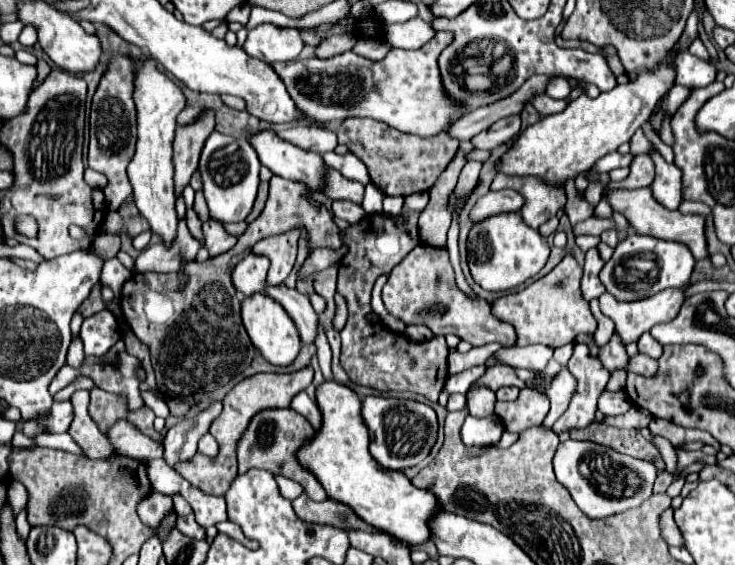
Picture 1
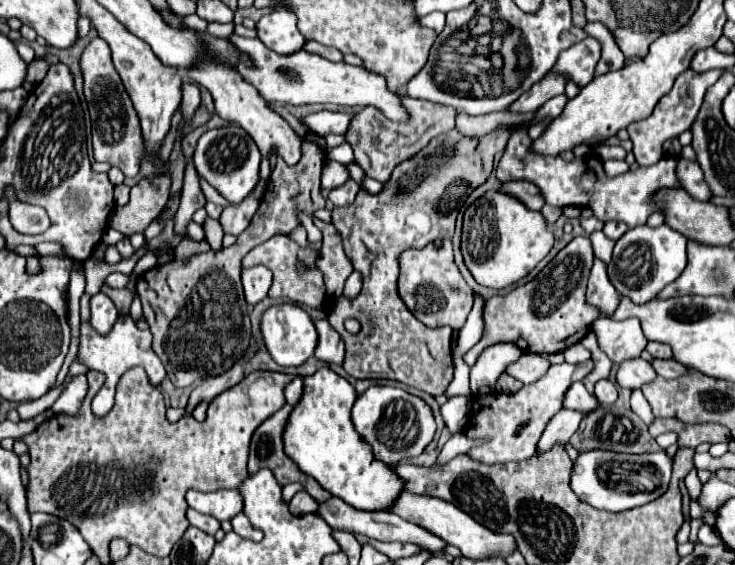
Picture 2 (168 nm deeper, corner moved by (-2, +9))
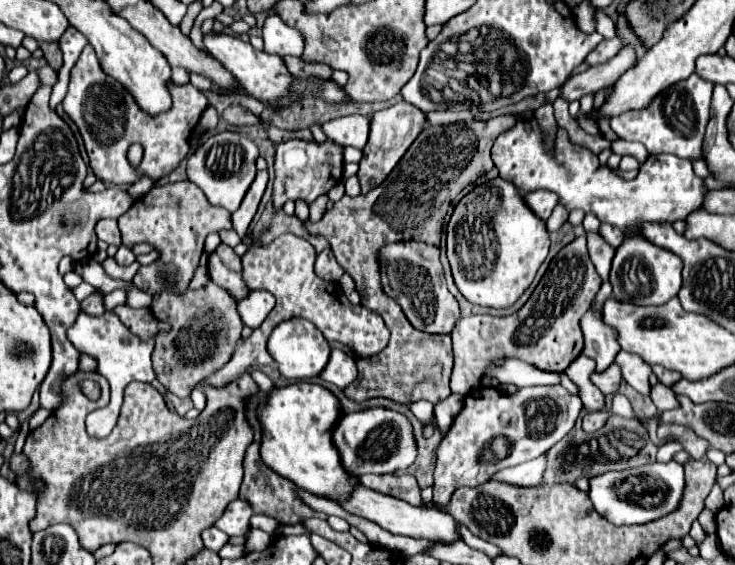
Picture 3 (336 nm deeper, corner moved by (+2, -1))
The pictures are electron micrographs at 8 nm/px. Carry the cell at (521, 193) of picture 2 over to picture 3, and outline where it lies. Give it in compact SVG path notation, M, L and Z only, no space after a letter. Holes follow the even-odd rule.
M531 191L531 193L523 193L523 199L527 203L527 207L539 217L539 219L547 219L553 211L553 207L557 205L557 195L549 193L549 191Z

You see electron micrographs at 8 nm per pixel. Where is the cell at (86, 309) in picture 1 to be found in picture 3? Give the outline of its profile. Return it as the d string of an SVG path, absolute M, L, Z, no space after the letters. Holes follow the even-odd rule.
M119 305L113 309L113 313L131 329L133 335L141 339L155 337L155 333L163 327L163 323L157 323L153 319L153 313L149 309L131 309L127 305Z

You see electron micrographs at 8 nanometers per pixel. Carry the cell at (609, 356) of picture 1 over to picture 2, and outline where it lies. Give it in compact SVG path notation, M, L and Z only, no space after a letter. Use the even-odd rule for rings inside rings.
M631 359L631 361L623 361L617 373L617 383L621 387L629 387L629 389L639 389L641 385L655 381L657 373L655 369L643 361L643 359Z

